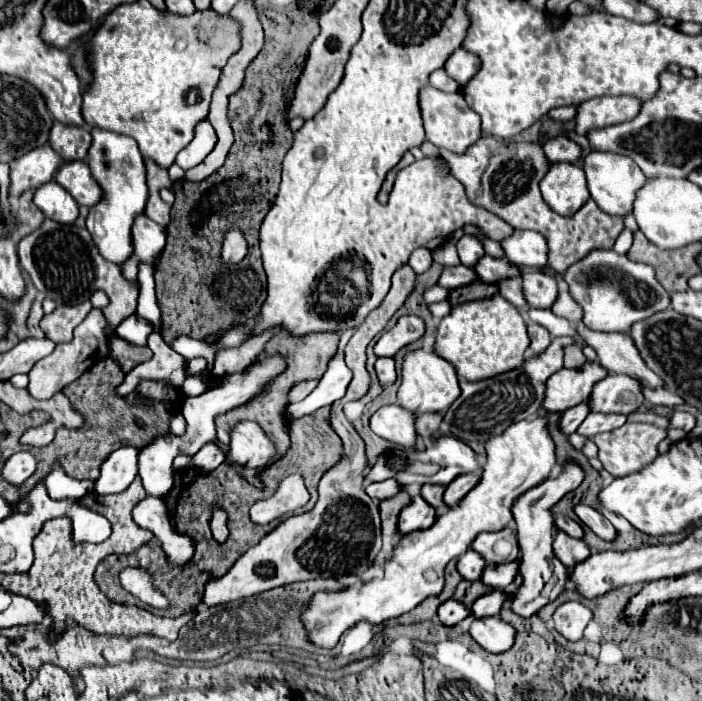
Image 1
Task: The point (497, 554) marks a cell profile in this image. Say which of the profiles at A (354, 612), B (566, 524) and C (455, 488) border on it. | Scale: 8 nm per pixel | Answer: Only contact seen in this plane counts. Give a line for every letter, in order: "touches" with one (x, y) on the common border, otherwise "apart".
A: touches (486, 531)
B: apart
C: apart

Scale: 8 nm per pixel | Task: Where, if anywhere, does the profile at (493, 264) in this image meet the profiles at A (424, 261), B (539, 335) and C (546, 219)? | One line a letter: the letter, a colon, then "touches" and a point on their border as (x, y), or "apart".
A: apart
B: apart
C: apart

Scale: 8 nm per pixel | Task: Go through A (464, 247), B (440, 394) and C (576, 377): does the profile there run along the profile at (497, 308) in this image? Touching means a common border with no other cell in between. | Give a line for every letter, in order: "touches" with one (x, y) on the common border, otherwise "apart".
A: apart
B: touches (447, 361)
C: apart

